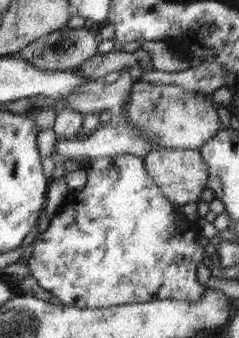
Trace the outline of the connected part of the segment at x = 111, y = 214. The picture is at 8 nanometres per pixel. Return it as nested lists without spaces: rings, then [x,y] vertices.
[[[120,154],[113,158],[88,160],[84,166],[87,172],[87,181],[84,188],[81,191],[76,191],[76,194],[74,194],[74,198],[76,198],[74,206],[62,206],[55,217],[49,220],[50,224],[48,228],[36,238],[30,259],[27,260],[30,275],[37,280],[38,284],[44,288],[44,290],[47,290],[50,294],[59,298],[62,305],[81,309],[97,309],[166,299],[196,302],[196,300],[200,300],[205,294],[204,286],[196,280],[196,266],[198,266],[198,262],[202,262],[202,258],[204,258],[204,246],[202,247],[202,252],[198,252],[198,258],[194,258],[196,264],[184,264],[184,260],[176,258],[176,254],[168,250],[168,248],[170,248],[170,246],[168,246],[168,240],[180,234],[180,232],[176,230],[176,222],[178,222],[176,208],[174,208],[174,204],[172,204],[169,197],[165,196],[164,190],[156,183],[153,177],[149,175],[148,169],[144,168],[145,162],[142,162],[142,159],[143,158],[138,158],[138,156],[133,156],[132,154]]]

